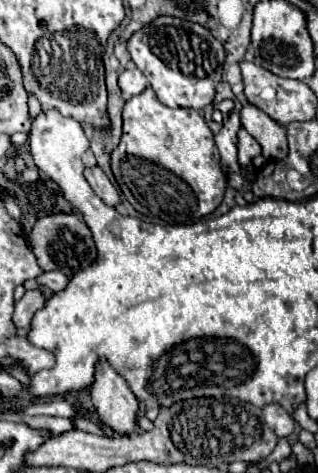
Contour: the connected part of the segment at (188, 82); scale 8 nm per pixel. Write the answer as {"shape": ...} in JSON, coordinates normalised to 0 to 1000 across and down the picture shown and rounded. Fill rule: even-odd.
{"shape":[[[500,34],[406,80],[399,106],[425,140],[462,156],[475,186],[519,224],[632,233],[670,216],[676,182],[695,169],[708,106],[645,55],[544,34]]]}

